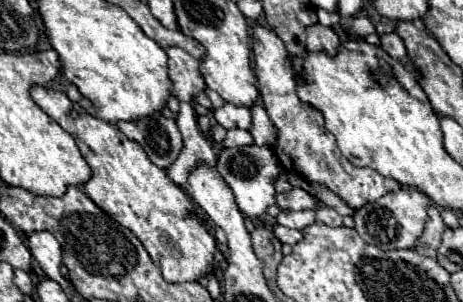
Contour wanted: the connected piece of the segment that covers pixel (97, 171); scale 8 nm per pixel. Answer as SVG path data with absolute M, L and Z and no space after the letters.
M46 86L30 88L32 100L56 120L78 144L92 176L82 184L86 196L144 244L146 252L160 266L166 282L192 282L212 270L216 242L202 220L194 214L192 200L176 186L162 168L154 166L138 142L128 140L116 124L90 116L80 104L70 102L66 94Z

